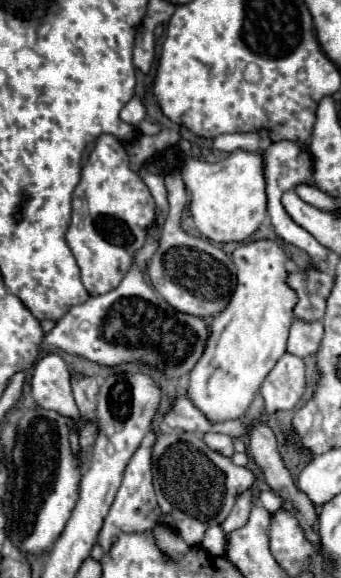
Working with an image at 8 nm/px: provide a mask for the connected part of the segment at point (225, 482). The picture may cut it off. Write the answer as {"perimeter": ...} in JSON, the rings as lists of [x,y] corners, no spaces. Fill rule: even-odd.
{"perimeter":[[[157,430],[153,446],[153,486],[163,512],[165,526],[175,528],[189,546],[197,546],[209,526],[223,524],[235,498],[253,486],[255,474],[245,466],[235,466],[229,458],[213,452],[201,434],[167,434]]]}

